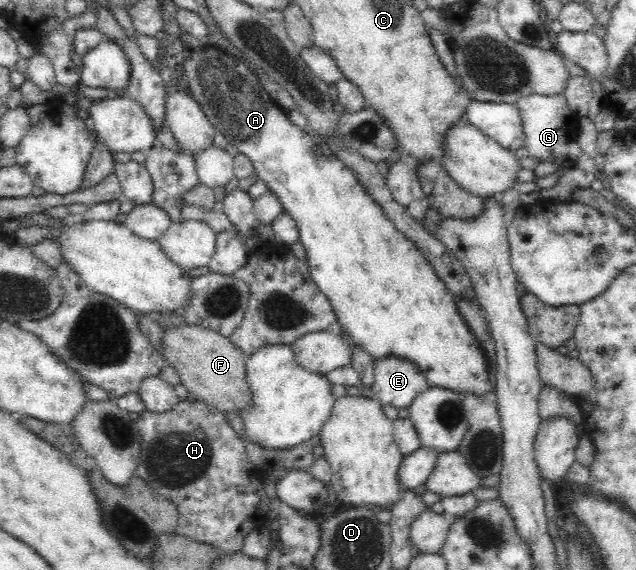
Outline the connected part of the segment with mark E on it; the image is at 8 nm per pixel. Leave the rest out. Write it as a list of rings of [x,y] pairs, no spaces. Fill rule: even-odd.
[[[385,356],[374,360],[371,388],[374,398],[381,404],[392,405],[397,410],[408,408],[429,386],[425,372],[407,358]]]

